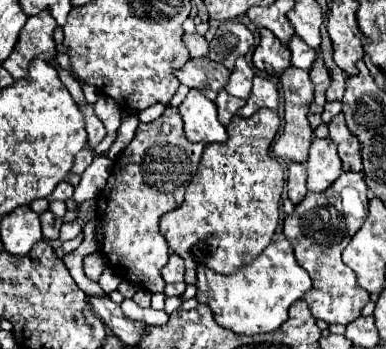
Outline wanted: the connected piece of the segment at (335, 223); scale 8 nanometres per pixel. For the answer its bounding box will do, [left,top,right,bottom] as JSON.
[285,172,369,324]

